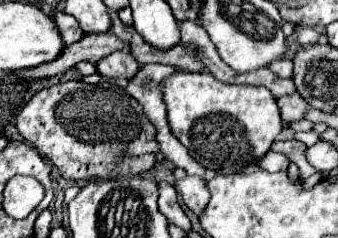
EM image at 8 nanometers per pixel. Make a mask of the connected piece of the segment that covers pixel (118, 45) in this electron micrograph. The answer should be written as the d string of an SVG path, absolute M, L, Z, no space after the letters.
M112 33L104 35L86 35L80 43L74 43L62 51L62 55L50 63L42 63L34 69L24 69L18 75L22 79L42 79L42 77L54 77L62 75L64 71L72 69L80 61L92 61L98 63L100 59L108 57L114 51L128 51L130 43L118 39Z

